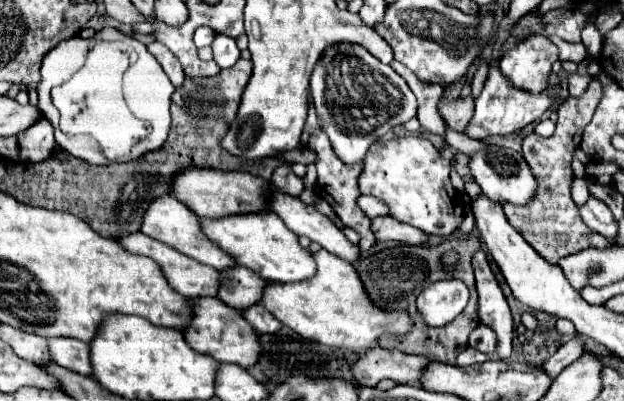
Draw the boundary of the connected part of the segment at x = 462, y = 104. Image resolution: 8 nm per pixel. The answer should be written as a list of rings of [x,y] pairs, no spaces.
[[[456,98],[454,102],[440,100],[438,102],[438,112],[444,118],[444,122],[458,132],[464,132],[472,114],[474,114],[474,98]]]

